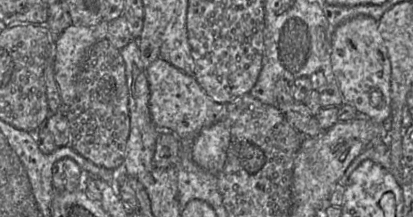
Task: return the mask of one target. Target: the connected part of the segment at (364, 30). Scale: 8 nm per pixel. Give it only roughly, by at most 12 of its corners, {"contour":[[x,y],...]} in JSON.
{"contour":[[378,21],[334,29],[330,61],[344,102],[391,118],[392,67]]}

